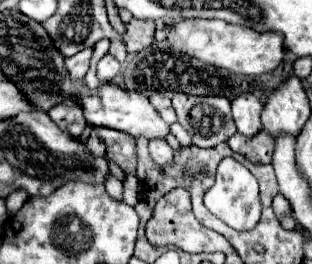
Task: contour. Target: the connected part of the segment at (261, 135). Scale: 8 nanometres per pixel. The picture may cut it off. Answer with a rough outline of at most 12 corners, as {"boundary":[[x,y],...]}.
{"boundary":[[238,132],[228,146],[252,164],[272,164],[274,140],[268,132],[244,138]]}

